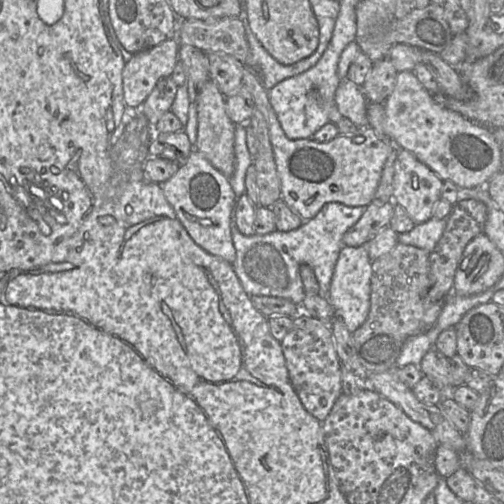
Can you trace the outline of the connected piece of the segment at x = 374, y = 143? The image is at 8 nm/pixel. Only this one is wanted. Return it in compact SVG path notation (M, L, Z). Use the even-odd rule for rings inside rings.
M245 66L243 85L249 90L256 109L263 114L267 122L277 173L281 183L281 199L294 210L303 221L314 218L322 207L329 202L338 202L351 207L367 207L372 203L380 182L384 164L391 151L391 145L388 141L380 138L369 126L358 127L359 129L351 134L339 134L328 142L317 142L313 140L313 138L289 139L285 135L269 102L268 91L263 87L260 77Z

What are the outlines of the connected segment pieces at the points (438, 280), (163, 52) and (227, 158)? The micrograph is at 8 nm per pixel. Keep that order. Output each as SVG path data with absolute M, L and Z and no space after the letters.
M465 199L453 205L452 211L447 217L446 229L434 250L430 253L429 285L427 291L428 301L442 301L454 293L455 273L462 254L468 243L483 233L487 216L487 206L480 200Z
M178 39L134 53L122 71L122 89L126 109L138 109L157 82L172 74L178 62Z
M212 79L208 80L199 92L196 99L196 111L197 137L193 149L229 178L235 169L234 136L236 125L228 115L224 95Z

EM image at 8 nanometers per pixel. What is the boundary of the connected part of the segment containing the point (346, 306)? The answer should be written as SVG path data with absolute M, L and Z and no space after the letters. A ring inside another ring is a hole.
M343 246L336 261L327 300L334 315L339 317L350 333L353 333L366 320L370 309L372 261L364 246Z

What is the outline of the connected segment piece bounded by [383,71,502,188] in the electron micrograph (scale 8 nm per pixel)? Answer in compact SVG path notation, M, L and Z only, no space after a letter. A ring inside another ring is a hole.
M401 71L397 74L395 87L383 105L386 136L399 148L411 152L443 181L451 181L459 188L475 188L487 184L502 170L500 147L491 129L443 106L434 97L434 93L422 86L413 71Z

